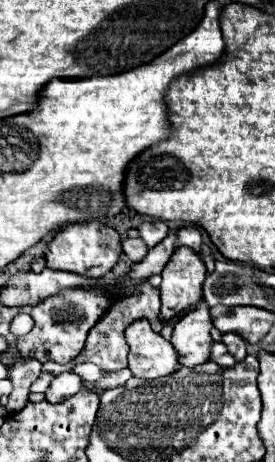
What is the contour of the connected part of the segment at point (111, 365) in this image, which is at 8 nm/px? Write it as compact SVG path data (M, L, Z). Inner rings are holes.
M149 281L145 283L139 283L133 287L133 293L131 295L119 295L111 307L101 315L101 319L91 327L89 335L87 335L87 341L85 341L85 347L83 347L83 353L79 353L71 363L61 365L59 363L48 361L43 364L41 375L37 377L37 381L31 385L31 391L37 393L37 391L47 391L47 387L51 385L53 377L63 373L63 371L73 371L75 365L79 363L95 363L99 365L103 371L119 371L123 367L127 367L127 343L125 343L125 329L139 321L139 319L147 319L151 323L151 327L155 331L161 331L163 323L159 325L159 289L149 285ZM51 371L51 373L47 373ZM55 373L55 375L53 375Z

